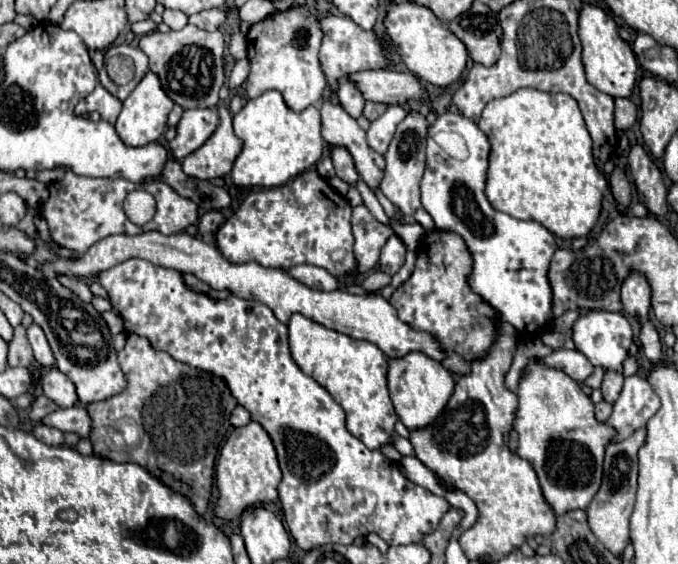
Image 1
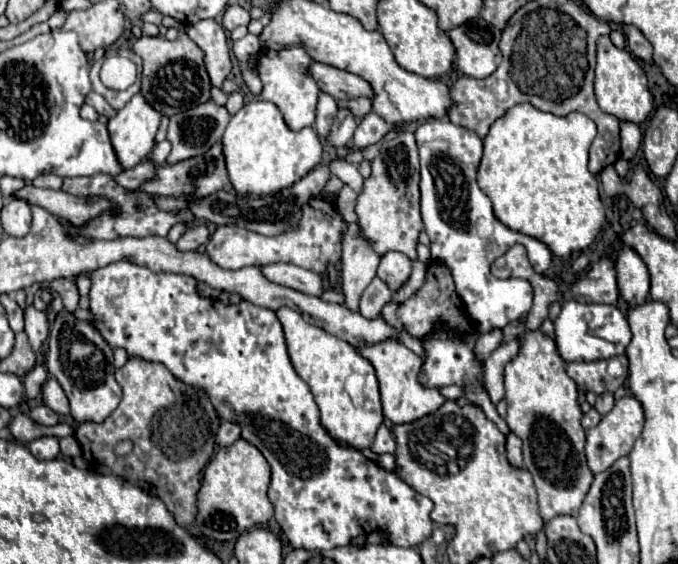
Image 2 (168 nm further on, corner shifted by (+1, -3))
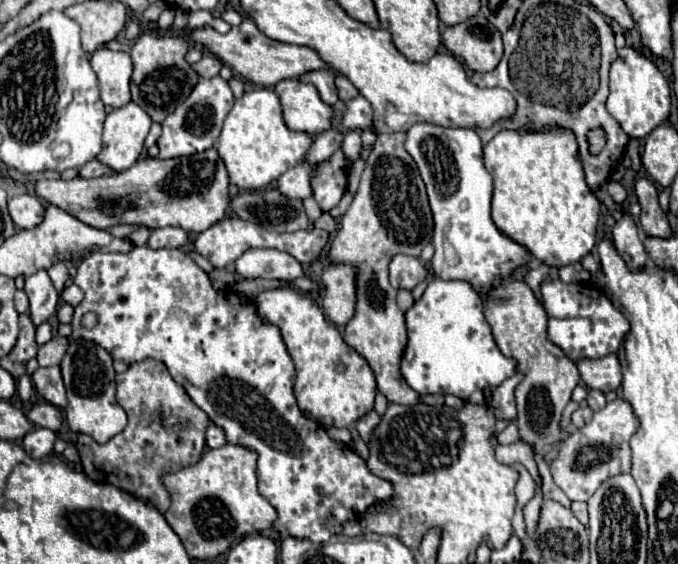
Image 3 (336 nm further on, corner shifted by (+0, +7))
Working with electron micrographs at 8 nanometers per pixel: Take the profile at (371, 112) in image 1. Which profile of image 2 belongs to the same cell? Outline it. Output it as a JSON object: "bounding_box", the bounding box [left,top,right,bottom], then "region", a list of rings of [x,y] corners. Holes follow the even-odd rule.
{"bounding_box":[340,98,372,120],"region":[[[356,98],[356,100],[342,100],[340,106],[346,106],[358,120],[364,118],[368,112],[372,112],[372,100],[370,98]]]}

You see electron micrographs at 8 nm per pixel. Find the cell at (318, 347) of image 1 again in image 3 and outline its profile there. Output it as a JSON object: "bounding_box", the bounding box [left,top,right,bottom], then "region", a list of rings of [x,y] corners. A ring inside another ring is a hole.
{"bounding_box":[253,286,375,428],"region":[[[289,286],[265,290],[253,300],[257,314],[279,328],[289,356],[295,364],[293,394],[301,412],[321,426],[347,428],[373,408],[375,376],[369,364],[351,350],[337,328],[325,320],[317,304]]]}

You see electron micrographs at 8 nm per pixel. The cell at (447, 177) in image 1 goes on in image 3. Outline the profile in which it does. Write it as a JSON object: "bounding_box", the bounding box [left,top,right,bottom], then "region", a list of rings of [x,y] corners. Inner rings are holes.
{"bounding_box":[405,122,527,294],"region":[[[417,122],[407,130],[405,150],[413,156],[419,174],[427,186],[429,204],[435,220],[433,228],[433,246],[435,256],[431,260],[435,276],[443,280],[467,280],[479,294],[485,294],[489,288],[495,288],[509,276],[515,268],[525,264],[527,252],[507,236],[503,236],[491,220],[491,194],[493,194],[493,178],[483,166],[483,144],[475,130],[469,128],[441,128],[435,124]]]}

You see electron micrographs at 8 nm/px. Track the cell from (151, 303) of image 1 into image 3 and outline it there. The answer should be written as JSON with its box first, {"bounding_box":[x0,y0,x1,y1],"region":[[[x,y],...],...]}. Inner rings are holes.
{"bounding_box":[71,246,393,542],"region":[[[141,246],[125,254],[91,252],[77,266],[73,282],[83,290],[85,298],[75,308],[71,340],[93,342],[105,348],[113,360],[123,360],[125,364],[135,364],[145,358],[163,362],[169,374],[175,380],[181,380],[195,406],[199,406],[215,426],[223,428],[229,444],[257,452],[259,492],[277,510],[277,522],[273,526],[281,536],[325,542],[329,536],[341,534],[343,522],[361,518],[367,506],[385,502],[393,496],[393,486],[387,480],[373,476],[369,468],[365,468],[361,456],[343,442],[331,440],[323,426],[305,418],[297,408],[293,396],[295,368],[279,328],[265,324],[257,316],[251,300],[237,296],[233,290],[215,290],[209,276],[185,254],[185,250],[151,250]],[[91,310],[97,312],[99,322],[95,328],[87,330],[81,326],[81,314]]]}

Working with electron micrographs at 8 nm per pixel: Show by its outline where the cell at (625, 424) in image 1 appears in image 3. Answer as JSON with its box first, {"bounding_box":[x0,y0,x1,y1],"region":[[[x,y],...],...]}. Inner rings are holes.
{"bounding_box":[549,398,637,502],"region":[[[623,398],[609,402],[603,410],[593,414],[593,420],[583,428],[569,434],[563,442],[557,458],[549,464],[555,484],[573,502],[587,502],[595,490],[611,476],[631,472],[631,448],[629,438],[637,430],[637,418]]]}

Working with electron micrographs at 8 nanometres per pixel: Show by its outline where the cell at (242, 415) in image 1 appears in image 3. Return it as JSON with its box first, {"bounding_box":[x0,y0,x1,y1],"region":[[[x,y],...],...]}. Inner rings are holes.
{"bounding_box":[205,424,227,448],"region":[[[209,424],[209,426],[207,426],[205,440],[207,440],[207,446],[209,446],[209,448],[221,448],[221,446],[225,446],[225,444],[227,444],[225,434],[223,434],[223,432],[221,432],[221,428],[217,428],[215,424]]]}

